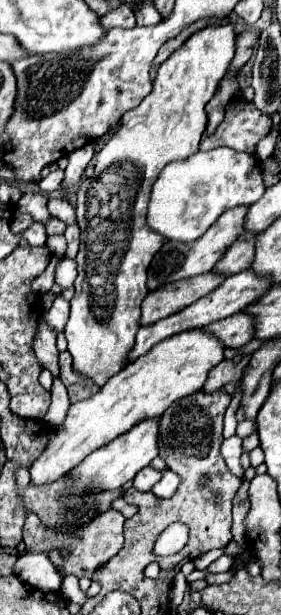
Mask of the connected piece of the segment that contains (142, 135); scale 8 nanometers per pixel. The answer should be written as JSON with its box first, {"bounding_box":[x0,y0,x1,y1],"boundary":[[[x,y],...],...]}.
{"bounding_box":[64,24,236,386],"boundary":[[[226,24],[226,26],[206,26],[204,30],[192,34],[192,36],[186,40],[186,44],[184,44],[180,50],[176,50],[176,52],[172,54],[172,60],[168,58],[168,60],[158,68],[158,74],[156,74],[154,88],[152,88],[150,96],[146,96],[134,110],[130,110],[130,112],[124,114],[122,124],[114,130],[114,134],[110,136],[110,140],[102,146],[102,150],[100,150],[98,156],[96,156],[94,176],[82,180],[80,186],[78,186],[78,192],[76,192],[76,198],[78,198],[78,200],[76,200],[76,218],[78,218],[78,226],[80,226],[80,230],[82,230],[82,236],[80,236],[80,250],[78,250],[78,256],[76,256],[76,262],[78,262],[78,278],[76,278],[76,284],[74,284],[74,298],[70,300],[72,310],[70,310],[70,318],[68,318],[68,324],[66,324],[64,334],[66,334],[66,340],[68,340],[68,352],[70,352],[72,358],[74,358],[74,368],[76,368],[80,374],[92,378],[98,386],[102,386],[110,376],[118,374],[118,372],[126,366],[128,352],[132,350],[136,332],[138,332],[138,328],[140,328],[140,322],[138,322],[138,320],[140,320],[140,304],[142,304],[144,296],[148,294],[148,288],[146,288],[148,266],[150,266],[154,254],[156,254],[156,252],[162,248],[162,244],[164,244],[164,236],[160,236],[158,232],[152,232],[152,228],[148,228],[148,224],[146,224],[146,208],[148,208],[152,184],[156,182],[158,174],[162,172],[162,168],[164,168],[166,164],[176,162],[176,160],[186,160],[188,156],[192,156],[192,154],[198,152],[198,144],[200,144],[202,134],[204,134],[206,124],[208,124],[208,116],[206,116],[204,106],[206,106],[206,102],[214,96],[214,92],[216,92],[220,80],[224,78],[224,74],[226,74],[226,70],[228,70],[228,66],[230,66],[230,62],[232,62],[232,58],[234,58],[234,44],[236,44],[236,34],[234,34],[234,28],[232,28],[230,24]]]}

